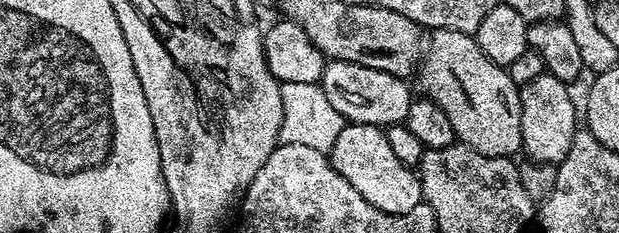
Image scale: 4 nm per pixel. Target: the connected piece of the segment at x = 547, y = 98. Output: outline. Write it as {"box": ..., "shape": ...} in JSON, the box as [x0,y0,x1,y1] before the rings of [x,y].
{"box":[520,74,580,163],"shape":[[[552,74],[536,77],[521,87],[520,129],[522,130],[522,151],[527,160],[542,163],[561,163],[562,158],[572,149],[574,132],[580,127],[580,111],[574,108],[571,88]]]}

